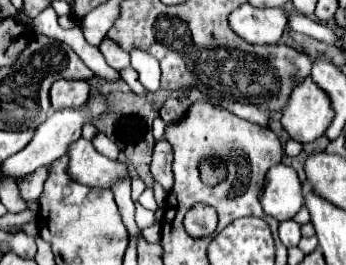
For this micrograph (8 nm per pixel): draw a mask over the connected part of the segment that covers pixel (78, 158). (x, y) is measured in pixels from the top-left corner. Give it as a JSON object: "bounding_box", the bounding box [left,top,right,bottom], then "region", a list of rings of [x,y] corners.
{"bounding_box":[69,137,131,189],"region":[[[85,137],[69,147],[69,175],[77,183],[101,189],[111,189],[115,183],[131,177],[127,163],[99,155]]]}

